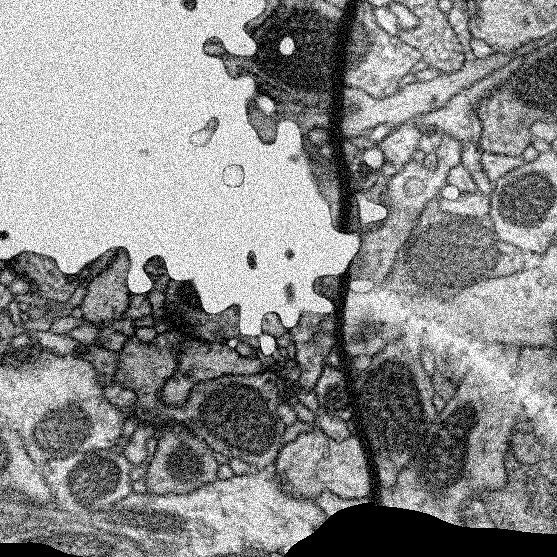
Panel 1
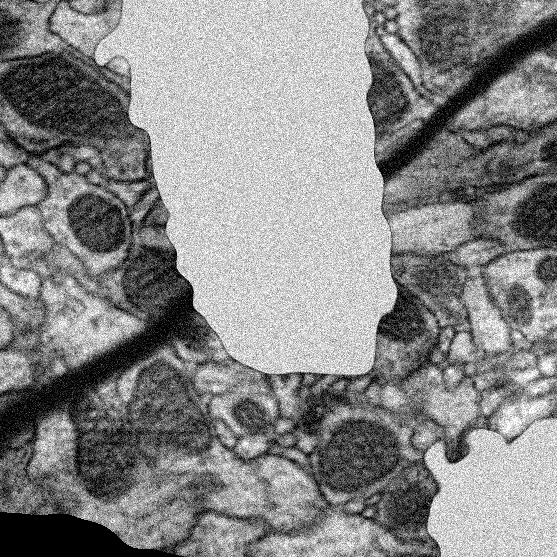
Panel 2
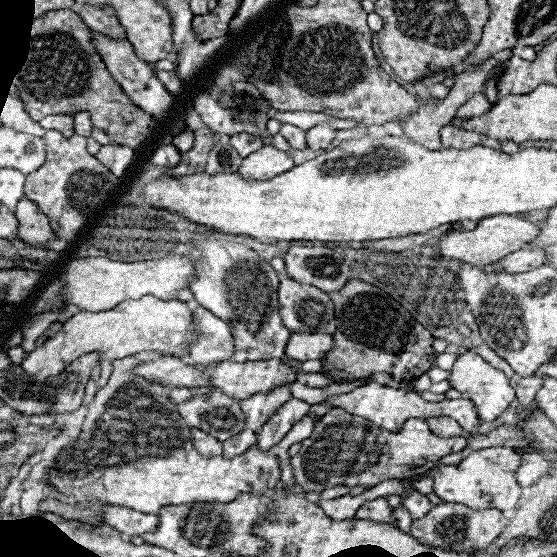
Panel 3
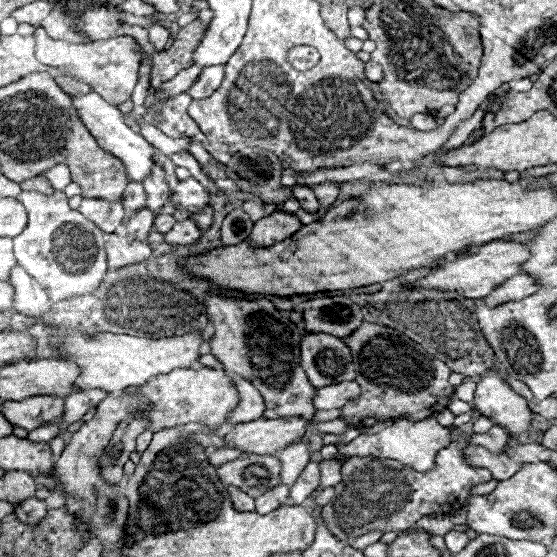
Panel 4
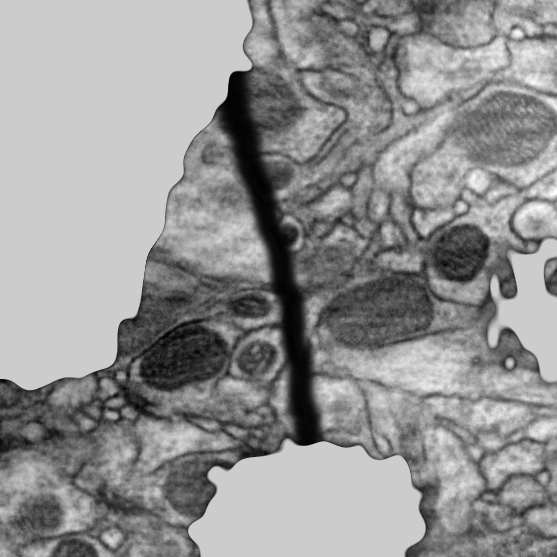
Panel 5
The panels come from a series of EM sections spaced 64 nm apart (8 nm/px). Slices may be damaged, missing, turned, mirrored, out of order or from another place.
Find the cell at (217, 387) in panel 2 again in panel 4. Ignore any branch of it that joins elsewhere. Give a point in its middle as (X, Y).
(264, 437)

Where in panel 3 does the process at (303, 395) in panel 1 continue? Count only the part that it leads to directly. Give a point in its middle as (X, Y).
(261, 407)

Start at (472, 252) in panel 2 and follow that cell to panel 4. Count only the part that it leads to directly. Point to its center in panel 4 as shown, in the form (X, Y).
(518, 287)

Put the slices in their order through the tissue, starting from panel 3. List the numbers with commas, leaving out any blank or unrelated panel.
3, 4, 5, 1, 2

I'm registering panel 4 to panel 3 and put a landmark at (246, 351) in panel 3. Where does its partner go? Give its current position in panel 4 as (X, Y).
(274, 409)

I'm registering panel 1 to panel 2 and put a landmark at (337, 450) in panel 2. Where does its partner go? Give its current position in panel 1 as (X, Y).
(262, 416)

